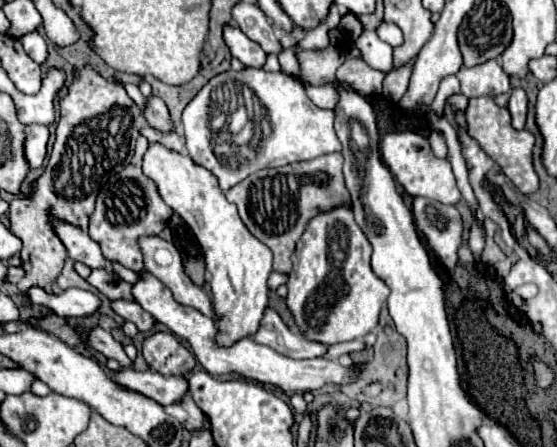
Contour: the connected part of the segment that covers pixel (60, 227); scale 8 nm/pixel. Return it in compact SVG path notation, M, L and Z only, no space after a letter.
M57 222L55 230L57 230L59 238L63 238L63 244L67 246L71 260L83 262L89 268L107 268L107 260L103 258L99 244L93 242L89 238L89 234L85 234L77 226L71 226L65 222Z

